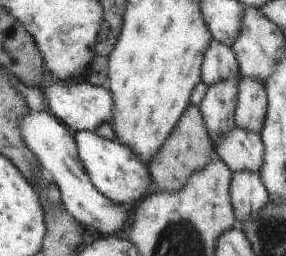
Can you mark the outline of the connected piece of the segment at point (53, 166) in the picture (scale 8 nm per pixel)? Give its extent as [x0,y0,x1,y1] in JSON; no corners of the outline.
[20,111,126,235]

